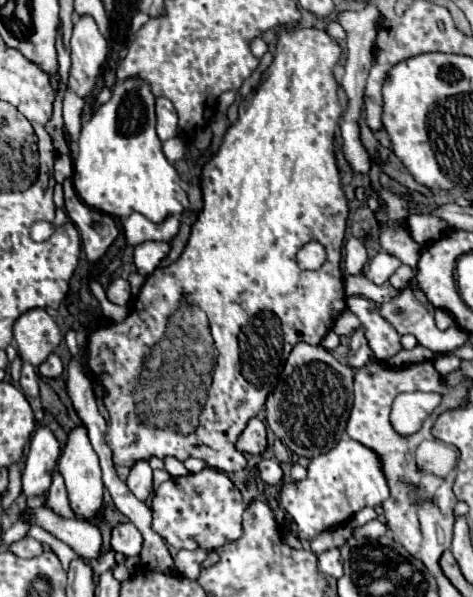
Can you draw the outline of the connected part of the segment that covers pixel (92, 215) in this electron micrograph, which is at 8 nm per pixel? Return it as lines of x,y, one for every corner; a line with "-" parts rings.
70,178
64,180
64,202
66,202
66,214
80,232
82,248
88,260
100,260
118,236
114,218
86,206
78,198

